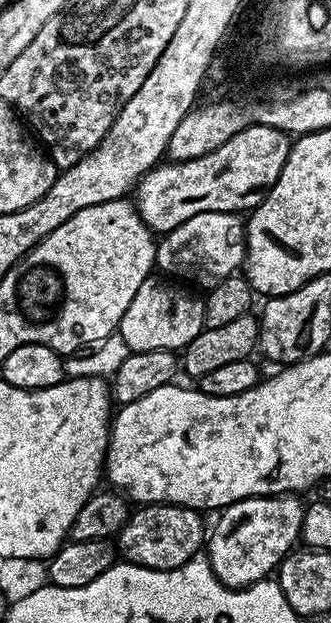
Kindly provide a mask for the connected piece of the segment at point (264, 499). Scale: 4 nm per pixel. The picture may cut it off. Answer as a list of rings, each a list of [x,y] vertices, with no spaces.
[[[262,494],[260,496],[254,496],[251,498],[244,498],[239,500],[235,504],[226,506],[224,510],[220,511],[217,523],[212,523],[211,529],[207,534],[207,557],[211,568],[213,569],[213,574],[221,581],[224,586],[229,587],[231,590],[240,590],[242,586],[250,586],[256,582],[264,582],[276,571],[277,567],[281,565],[281,561],[286,558],[289,553],[298,545],[299,539],[301,538],[301,525],[305,519],[305,508],[306,503],[304,501],[300,502],[300,497],[297,494]]]

